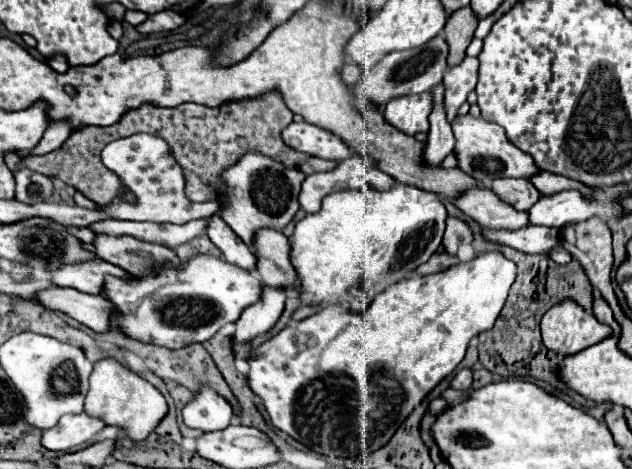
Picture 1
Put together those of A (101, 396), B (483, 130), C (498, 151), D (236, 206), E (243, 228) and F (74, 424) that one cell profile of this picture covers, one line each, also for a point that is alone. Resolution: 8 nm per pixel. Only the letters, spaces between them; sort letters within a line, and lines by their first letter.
A
B C
D E
F

